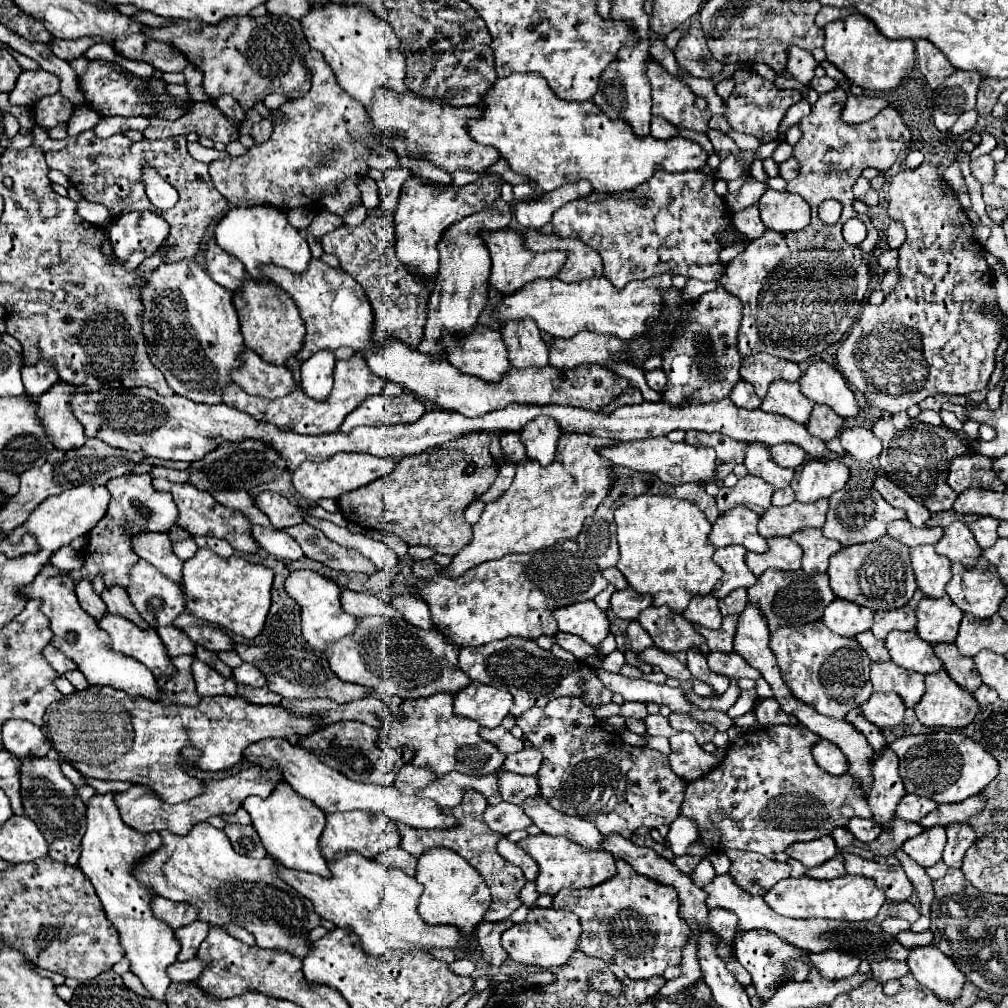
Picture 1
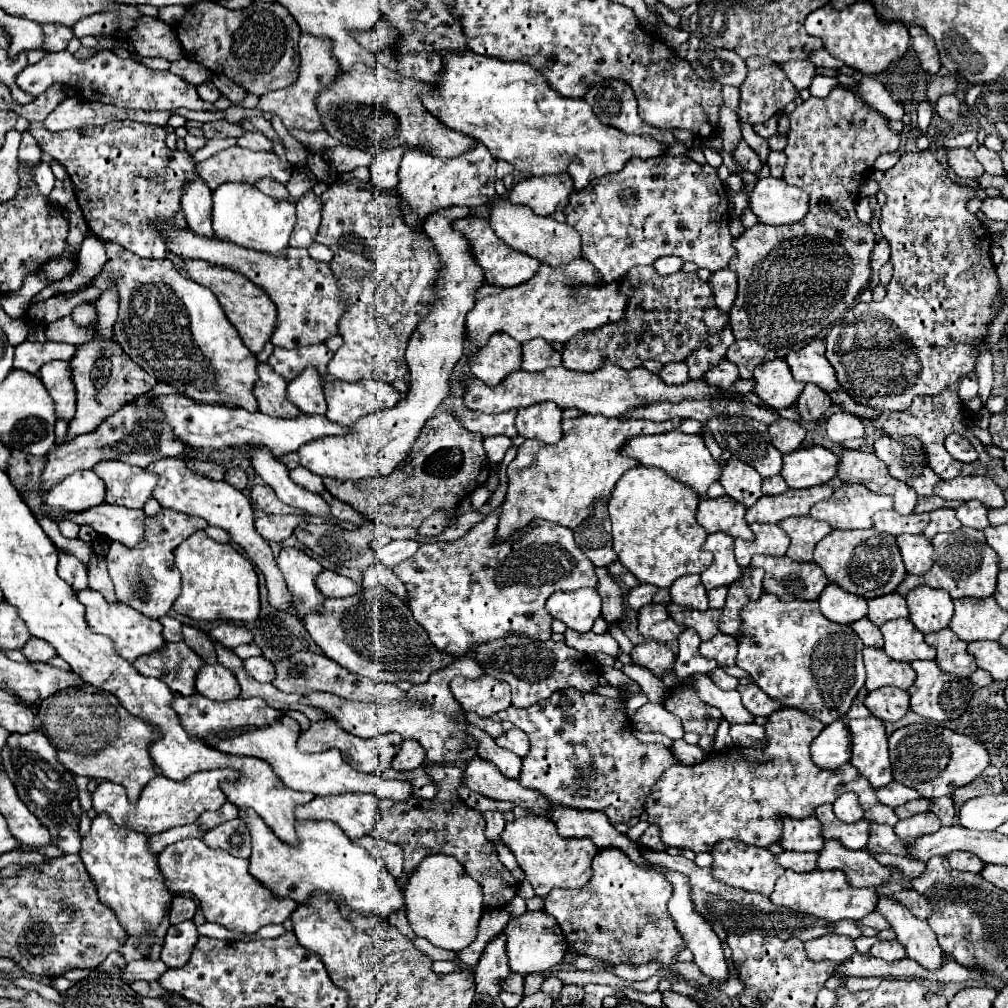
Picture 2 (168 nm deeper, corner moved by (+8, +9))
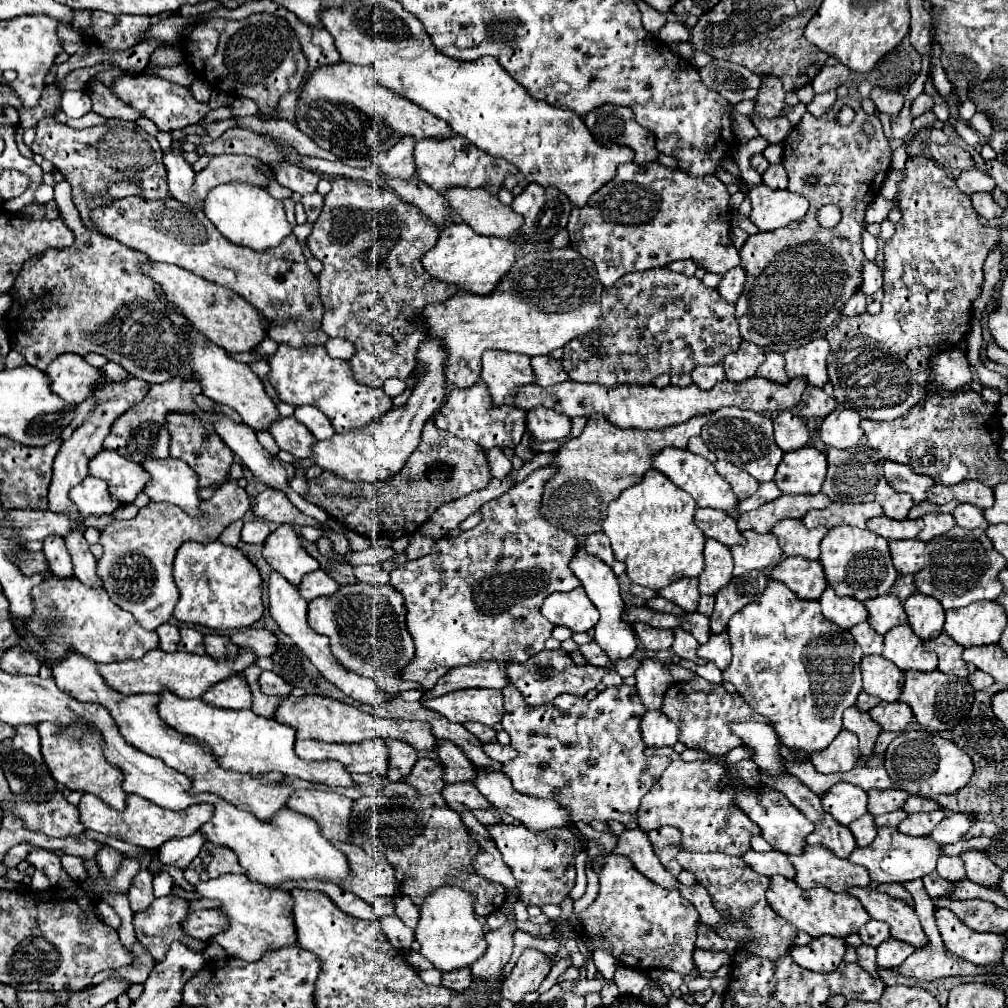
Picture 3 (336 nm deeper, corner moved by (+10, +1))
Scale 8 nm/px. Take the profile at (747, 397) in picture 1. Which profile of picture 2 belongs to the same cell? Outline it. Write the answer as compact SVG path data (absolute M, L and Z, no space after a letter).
M724 360L718 366L714 366L712 370L708 370L706 376L704 376L704 380L710 382L710 384L714 384L714 386L718 386L718 388L724 388L726 390L734 382L740 380L740 374L738 374L738 368L732 362Z

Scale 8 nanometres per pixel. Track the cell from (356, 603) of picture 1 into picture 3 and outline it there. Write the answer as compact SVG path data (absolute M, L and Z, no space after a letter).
M314 570L312 574L304 576L304 582L300 582L298 590L304 600L314 600L318 596L330 596L338 592L338 584L326 572Z

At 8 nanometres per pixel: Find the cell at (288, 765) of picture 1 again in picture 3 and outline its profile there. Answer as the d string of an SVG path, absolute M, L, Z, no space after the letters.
M164 690L164 694L160 694L158 714L180 734L194 736L196 740L208 744L218 764L226 770L246 772L252 776L264 772L280 772L284 776L298 776L302 780L326 786L354 786L352 776L344 770L344 766L340 766L340 762L306 762L298 758L294 754L296 730L292 730L292 726L284 726L272 718L256 716L252 710L226 710L206 704L202 698L178 698L170 690Z

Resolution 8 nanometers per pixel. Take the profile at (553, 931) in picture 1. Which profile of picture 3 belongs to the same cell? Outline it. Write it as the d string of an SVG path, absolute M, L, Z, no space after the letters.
M526 950L518 964L514 966L514 970L506 976L504 984L502 984L502 998L520 1004L524 1000L524 996L528 992L534 992L540 988L542 980L548 976L552 964L548 962L548 958L538 952L538 950Z

